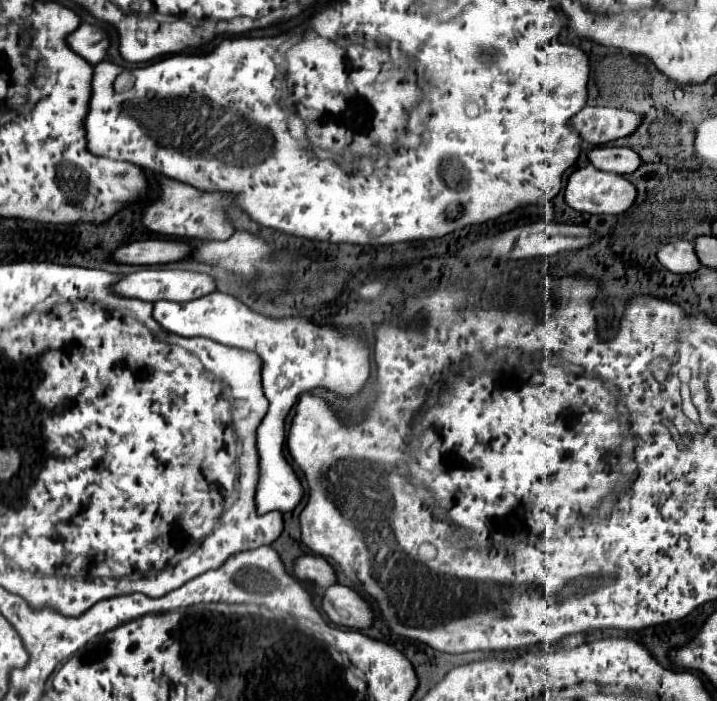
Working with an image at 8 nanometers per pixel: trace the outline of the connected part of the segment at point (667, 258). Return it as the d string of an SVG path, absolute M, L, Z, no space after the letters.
M676 240L666 244L658 252L658 260L664 268L668 268L674 274L692 274L700 270L700 260L696 258L694 246L688 240Z

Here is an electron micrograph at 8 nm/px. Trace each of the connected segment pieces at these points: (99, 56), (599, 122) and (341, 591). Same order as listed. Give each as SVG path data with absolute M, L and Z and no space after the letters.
M82 24L76 32L72 32L68 36L68 44L86 62L90 62L92 66L96 66L98 62L104 60L104 56L108 52L108 46L110 46L110 38L108 38L108 34L100 26Z
M586 106L572 118L574 130L590 146L608 144L618 138L626 138L634 134L640 124L642 116L634 112L618 108L602 108L602 106Z
M342 584L326 588L322 606L328 618L338 626L368 630L374 622L374 610L370 604L356 590Z

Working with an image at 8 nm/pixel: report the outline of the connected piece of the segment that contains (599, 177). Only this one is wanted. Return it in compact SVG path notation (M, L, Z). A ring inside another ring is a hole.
M586 166L586 168L578 168L568 178L564 200L570 208L574 208L578 212L616 216L616 214L624 214L632 206L632 202L636 200L636 188L624 176L602 172L602 170L596 170L594 166Z

